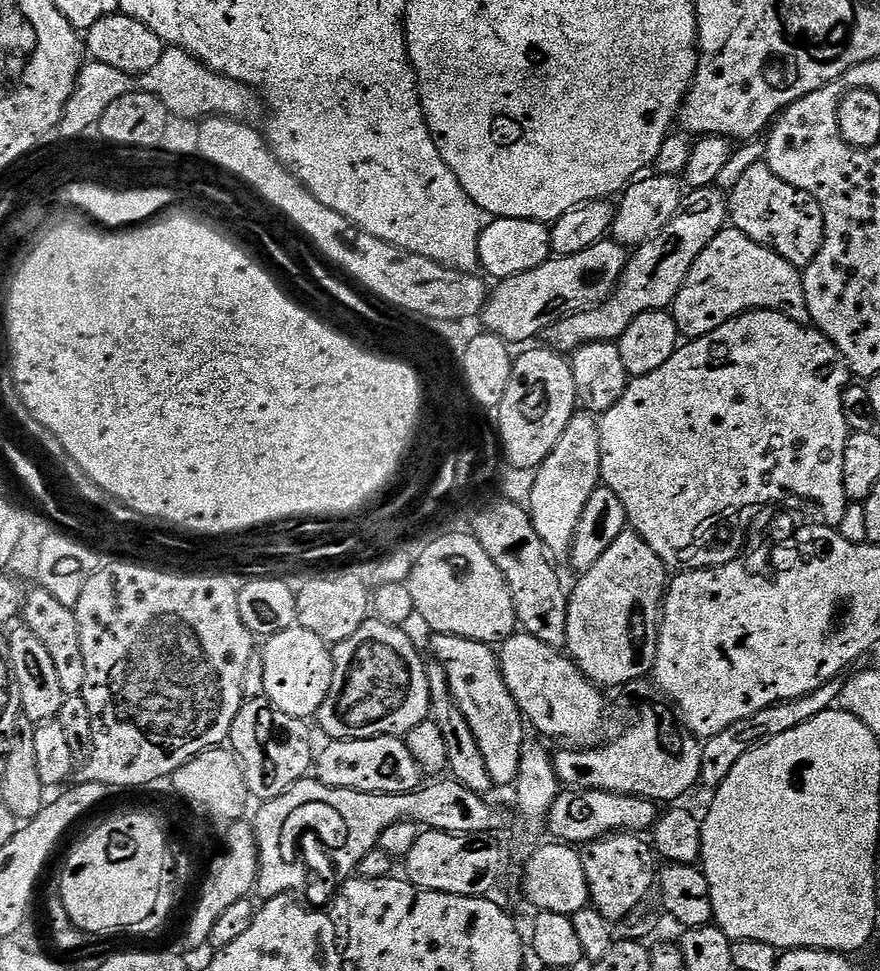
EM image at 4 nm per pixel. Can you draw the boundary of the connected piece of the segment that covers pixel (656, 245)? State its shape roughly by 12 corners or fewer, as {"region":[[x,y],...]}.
{"region":[[725,193],[681,211],[629,255],[597,308],[553,324],[571,354],[671,309],[698,254],[730,220]]}

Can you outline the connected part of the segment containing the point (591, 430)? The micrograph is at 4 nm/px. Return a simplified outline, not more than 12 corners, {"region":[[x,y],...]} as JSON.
{"region":[[577,411],[526,503],[553,557],[601,487],[600,421]]}

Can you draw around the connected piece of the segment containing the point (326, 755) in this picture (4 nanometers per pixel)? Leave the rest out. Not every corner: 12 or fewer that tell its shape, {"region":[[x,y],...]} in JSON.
{"region":[[399,736],[328,740],[315,779],[338,790],[421,787]]}

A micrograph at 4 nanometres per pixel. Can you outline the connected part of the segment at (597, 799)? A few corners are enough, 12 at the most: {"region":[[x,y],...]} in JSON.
{"region":[[564,790],[546,828],[583,846],[610,832],[647,833],[641,796]]}

